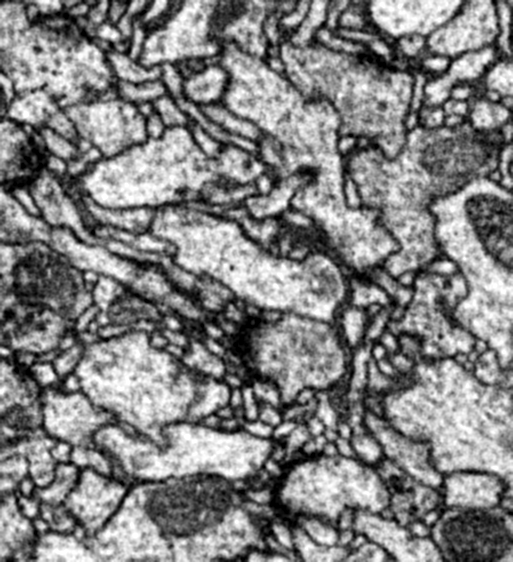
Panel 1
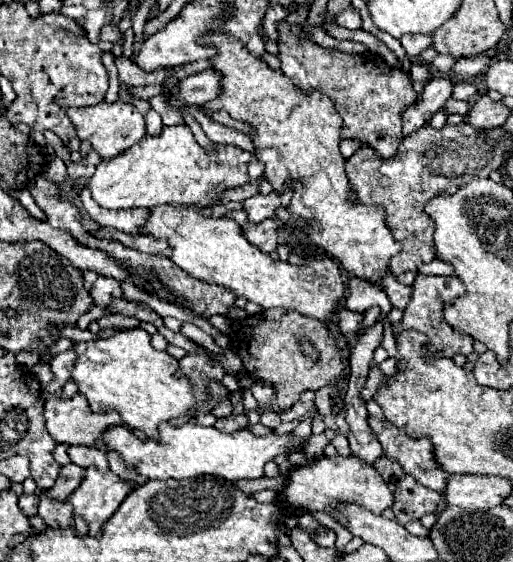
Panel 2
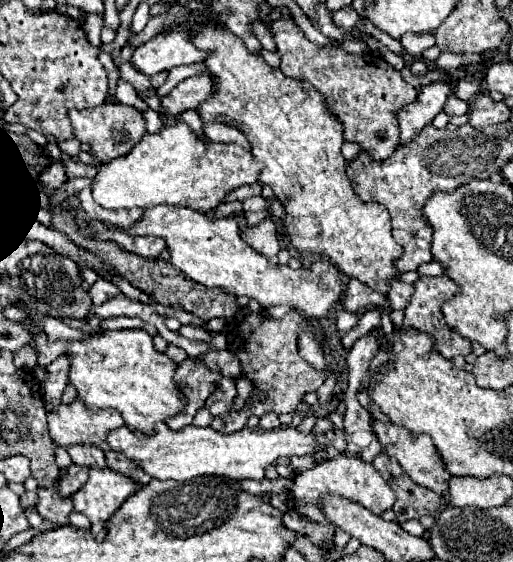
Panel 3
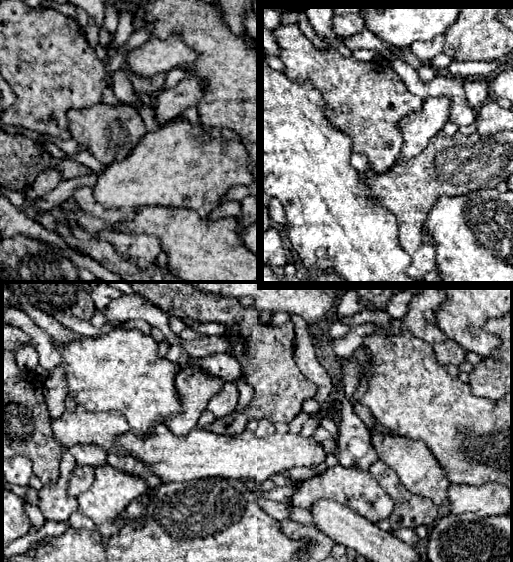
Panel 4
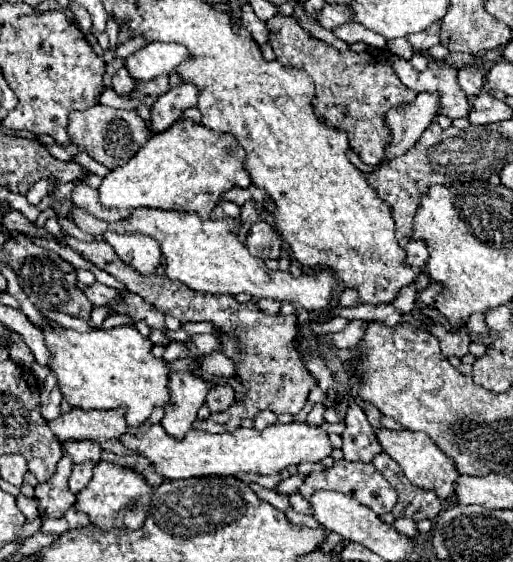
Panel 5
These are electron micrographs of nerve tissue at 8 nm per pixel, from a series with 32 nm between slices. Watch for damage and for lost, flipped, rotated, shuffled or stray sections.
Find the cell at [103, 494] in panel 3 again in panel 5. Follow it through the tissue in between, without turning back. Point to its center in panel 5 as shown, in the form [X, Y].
[112, 489]

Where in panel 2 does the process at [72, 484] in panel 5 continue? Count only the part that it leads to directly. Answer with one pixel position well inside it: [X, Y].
[70, 476]

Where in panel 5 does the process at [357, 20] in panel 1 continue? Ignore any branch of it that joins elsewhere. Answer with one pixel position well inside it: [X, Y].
[333, 16]

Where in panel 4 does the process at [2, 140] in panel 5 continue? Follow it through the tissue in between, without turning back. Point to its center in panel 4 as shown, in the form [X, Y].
[12, 159]

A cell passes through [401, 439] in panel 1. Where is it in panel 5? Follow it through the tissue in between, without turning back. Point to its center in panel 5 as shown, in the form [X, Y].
[426, 466]

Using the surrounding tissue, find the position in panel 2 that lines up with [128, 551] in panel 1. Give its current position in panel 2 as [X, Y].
[128, 551]

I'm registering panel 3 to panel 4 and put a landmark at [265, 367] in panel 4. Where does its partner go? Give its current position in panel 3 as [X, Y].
[269, 359]

